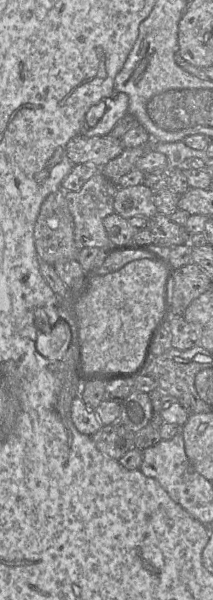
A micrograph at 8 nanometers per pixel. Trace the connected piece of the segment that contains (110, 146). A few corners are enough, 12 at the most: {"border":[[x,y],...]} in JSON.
{"border":[[78,135],[67,143],[75,164],[103,167],[124,151],[111,135]]}

